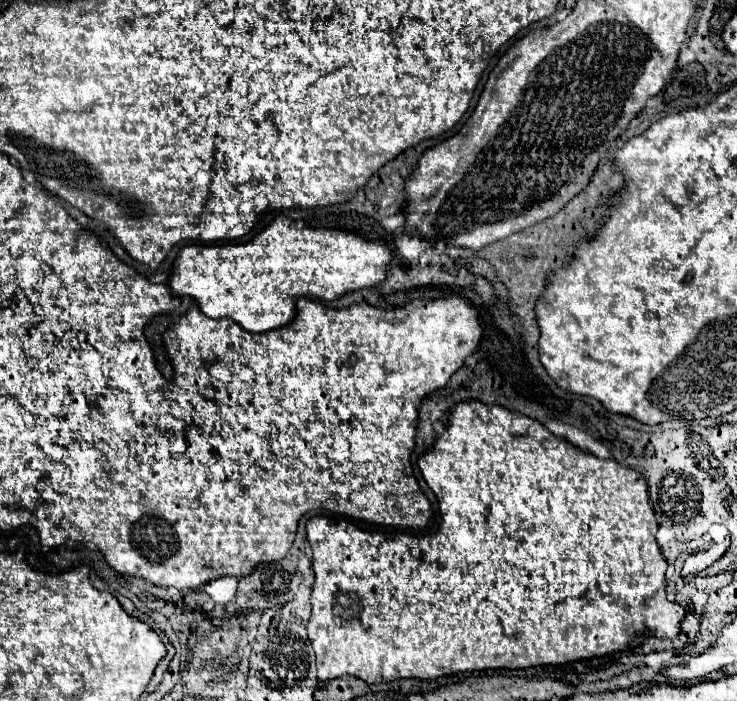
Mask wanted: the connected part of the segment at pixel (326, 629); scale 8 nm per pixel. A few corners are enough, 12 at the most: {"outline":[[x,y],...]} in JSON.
{"outline":[[500,404],[312,516],[320,684],[676,638],[648,486]]}

